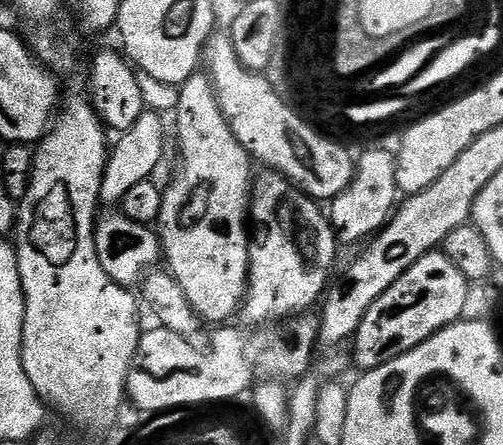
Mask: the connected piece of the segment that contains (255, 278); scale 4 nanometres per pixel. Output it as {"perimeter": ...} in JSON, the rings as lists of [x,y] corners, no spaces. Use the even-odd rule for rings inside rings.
{"perimeter":[[[262,173],[253,180],[250,215],[258,222],[259,231],[253,232],[250,241],[250,282],[246,289],[246,298],[240,308],[241,318],[254,325],[274,325],[293,316],[309,312],[314,302],[326,295],[331,286],[330,270],[334,267],[334,258],[338,255],[340,244],[334,237],[334,229],[325,210],[300,187],[277,173]]]}

